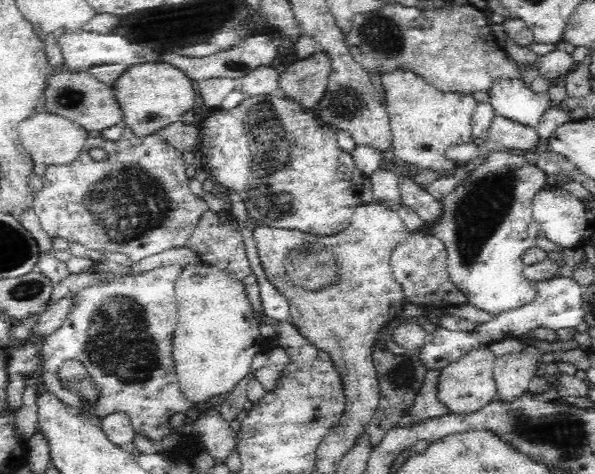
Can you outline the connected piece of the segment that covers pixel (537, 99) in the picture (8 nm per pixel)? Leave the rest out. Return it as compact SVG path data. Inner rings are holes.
M521 75L496 77L486 93L496 114L532 127L538 127L552 107L548 91L532 89Z

